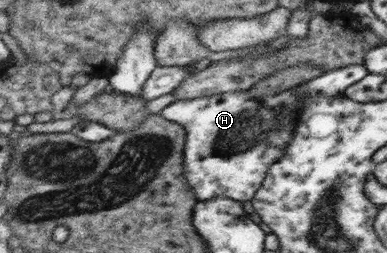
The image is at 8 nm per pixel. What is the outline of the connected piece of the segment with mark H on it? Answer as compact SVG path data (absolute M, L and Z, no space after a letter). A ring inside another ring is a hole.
M348 65L328 70L308 82L262 98L250 98L247 90L232 90L230 93L175 100L158 114L187 130L183 179L196 200L206 202L214 198L230 198L246 202L251 201L259 190L267 168L283 155L292 136L301 100L316 94L328 98L342 97L350 86L368 73L363 65Z

